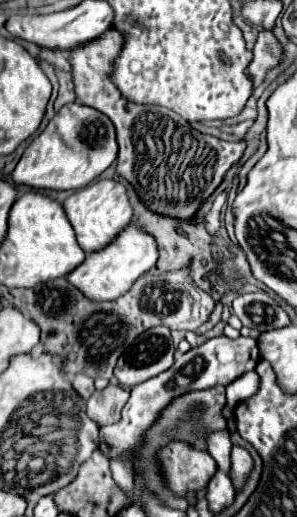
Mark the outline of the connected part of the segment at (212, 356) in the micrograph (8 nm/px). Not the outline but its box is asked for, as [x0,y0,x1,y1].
[99,336,259,458]

